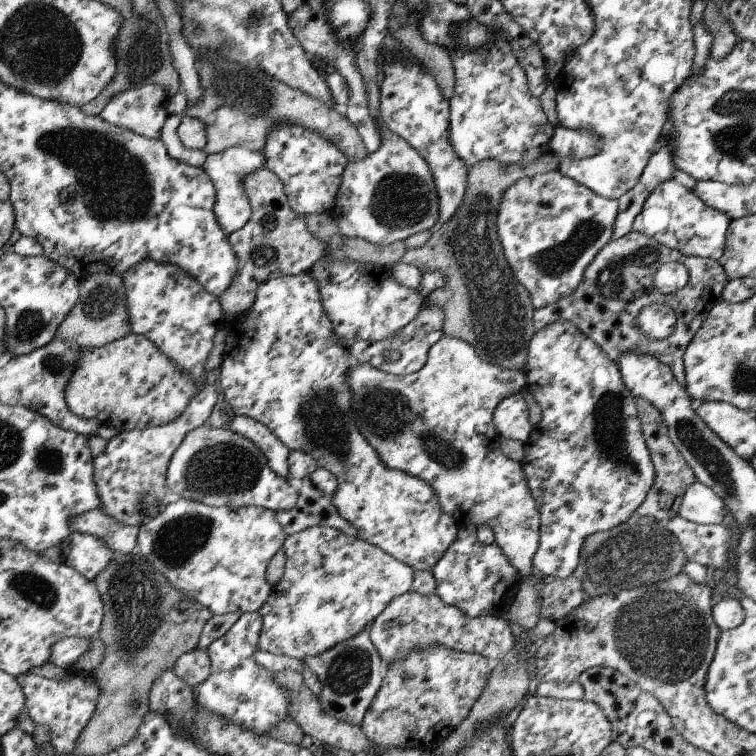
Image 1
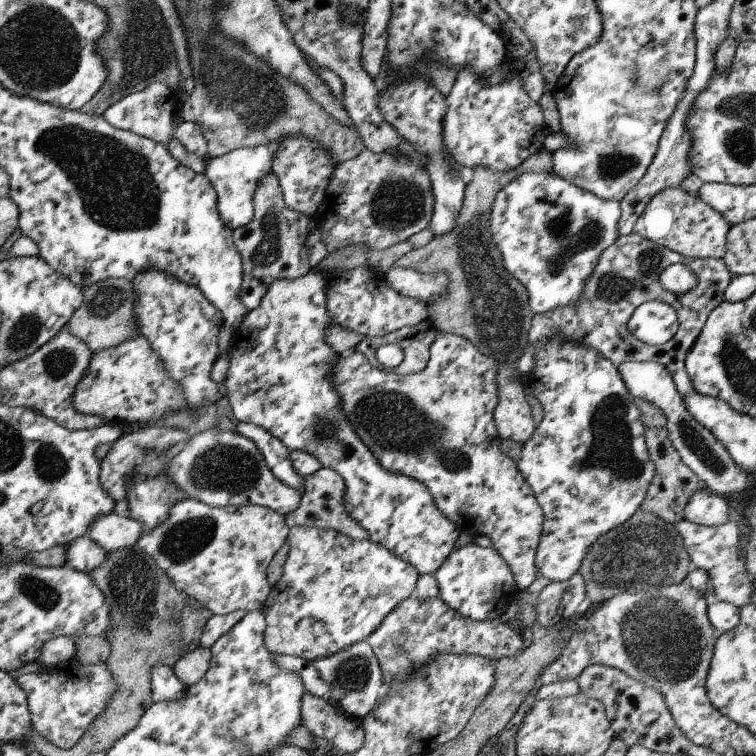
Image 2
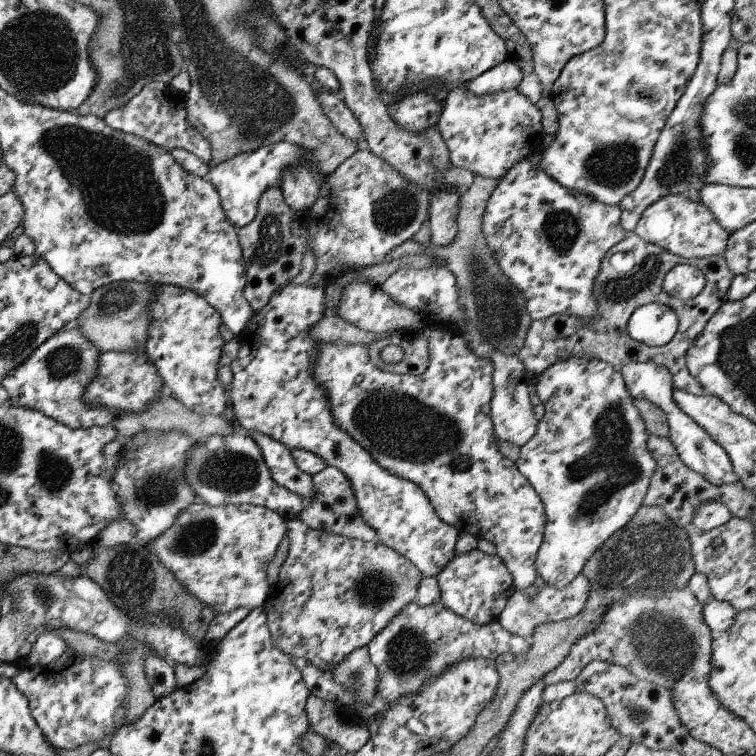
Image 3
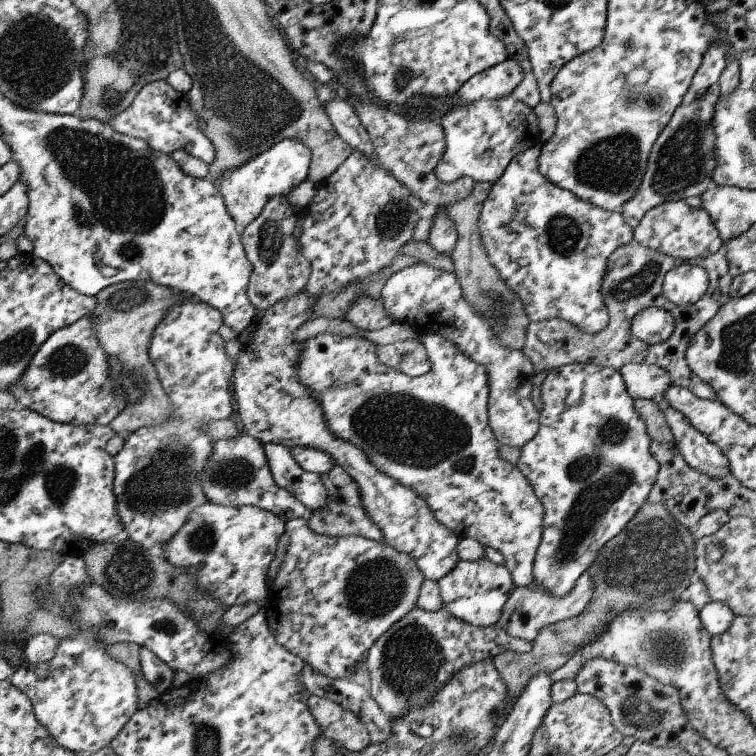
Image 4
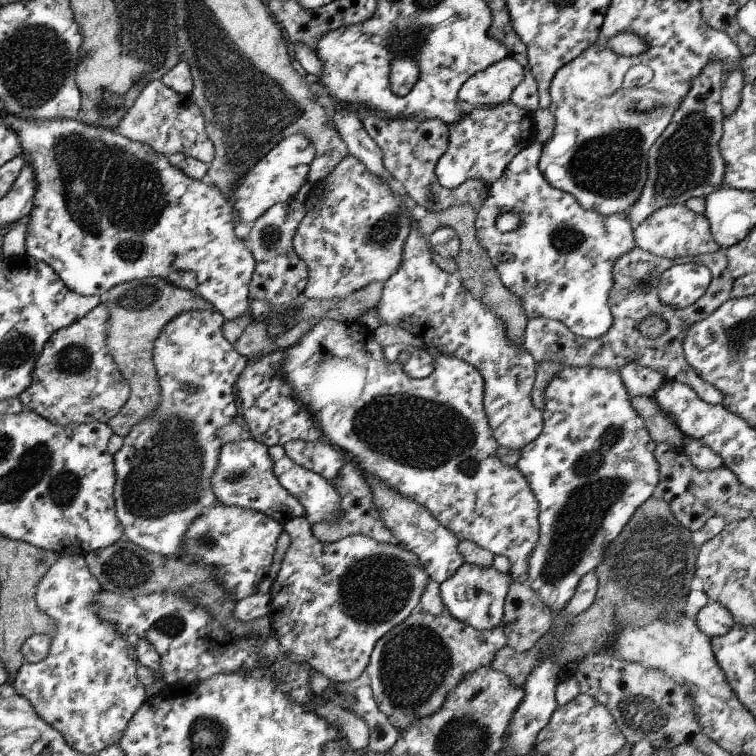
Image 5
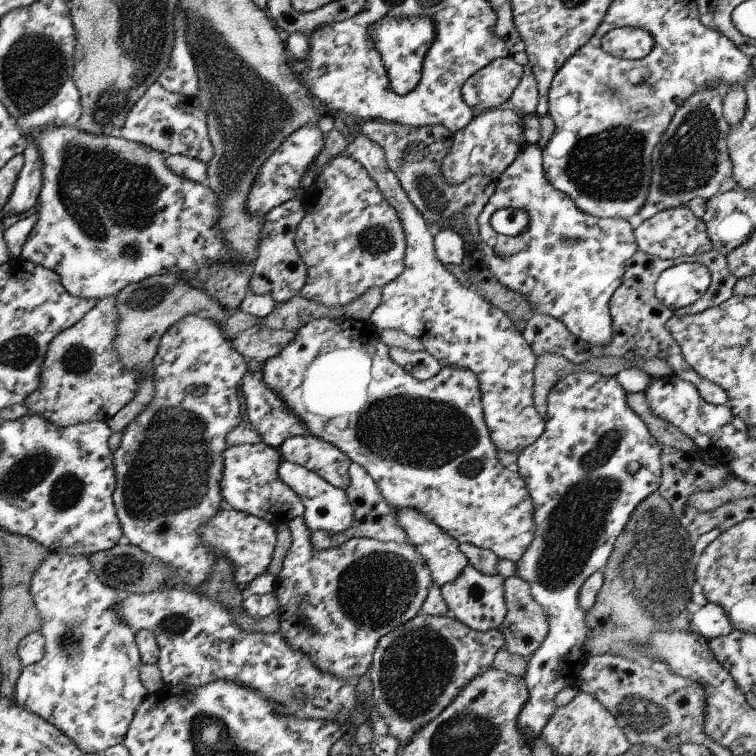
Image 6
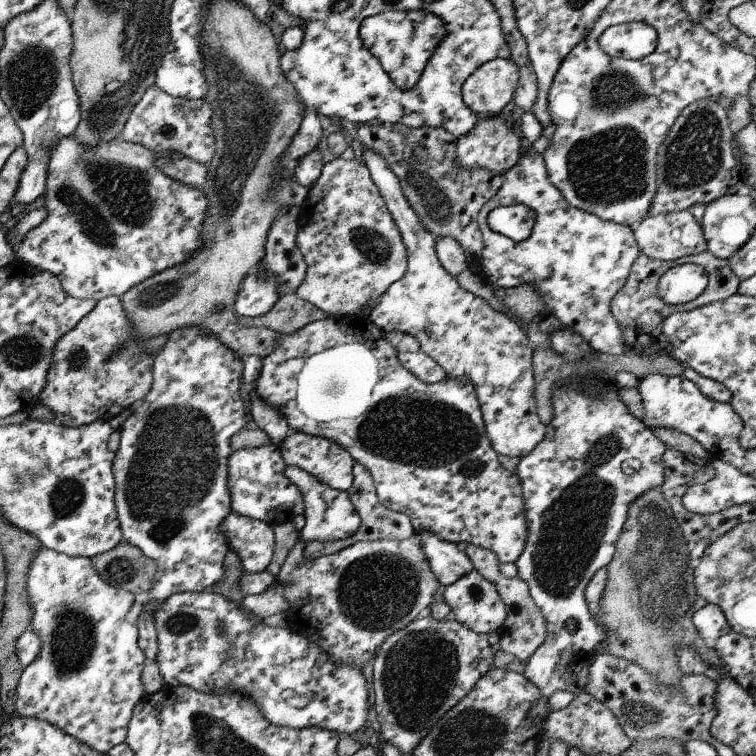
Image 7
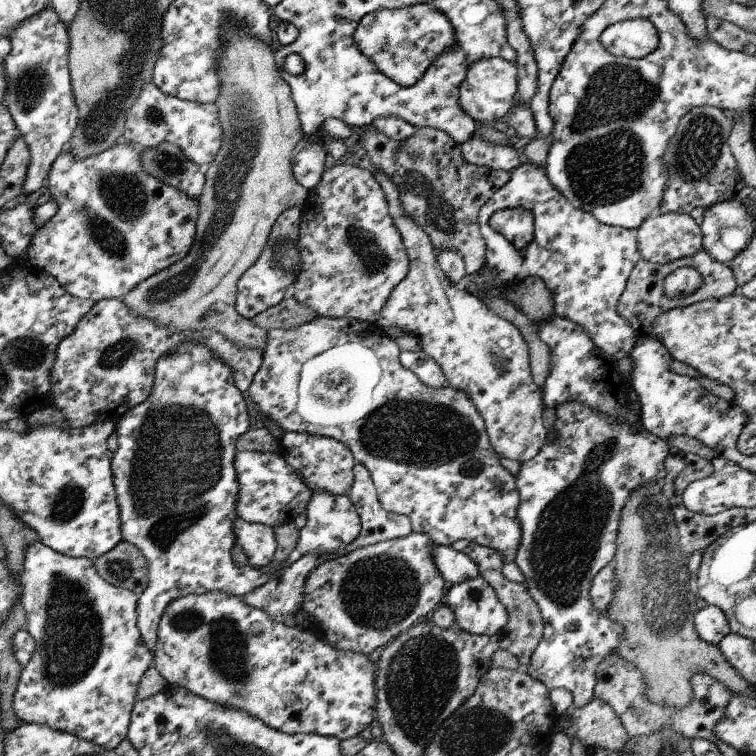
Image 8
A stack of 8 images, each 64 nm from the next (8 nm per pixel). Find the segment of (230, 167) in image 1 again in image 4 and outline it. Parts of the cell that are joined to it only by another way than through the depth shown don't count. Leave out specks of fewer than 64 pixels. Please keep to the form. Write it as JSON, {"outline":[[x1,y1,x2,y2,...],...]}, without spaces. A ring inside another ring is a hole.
{"outline":[[295,137,281,140,268,150,260,152,255,157,252,156,246,164,224,172,222,178,218,178,214,183,220,190,226,208,236,225,246,228,250,222,258,218,263,206,266,206,266,202,274,194,286,197,294,186,304,182,308,177,310,158,312,158,310,147,306,147,299,138]]}

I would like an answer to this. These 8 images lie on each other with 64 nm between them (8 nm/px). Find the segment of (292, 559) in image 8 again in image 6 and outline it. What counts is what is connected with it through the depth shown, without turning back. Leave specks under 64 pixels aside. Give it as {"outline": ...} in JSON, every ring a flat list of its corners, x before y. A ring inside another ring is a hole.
{"outline":[[288,460,280,462,278,476,280,476,280,480,284,484,290,485,290,488,294,490,294,494,298,498,301,498,304,505,303,517,310,533,314,532,314,530,324,530,329,534,340,534,340,532,344,532,344,530,348,530,352,526,354,510,348,504,348,498,346,498,344,489,335,487,315,472]]}

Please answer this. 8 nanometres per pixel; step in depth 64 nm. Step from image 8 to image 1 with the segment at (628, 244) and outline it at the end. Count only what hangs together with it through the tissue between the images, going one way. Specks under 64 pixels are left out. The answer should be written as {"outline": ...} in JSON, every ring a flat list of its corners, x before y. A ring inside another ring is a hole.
{"outline":[[558,169,521,178,502,196,496,230,508,266,530,295,535,310,570,296,584,270,612,238,618,201,592,192]]}

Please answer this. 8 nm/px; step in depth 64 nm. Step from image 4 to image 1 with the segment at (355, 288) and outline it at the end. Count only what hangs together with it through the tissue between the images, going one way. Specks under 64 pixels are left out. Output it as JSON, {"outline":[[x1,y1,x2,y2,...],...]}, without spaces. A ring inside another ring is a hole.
{"outline":[[546,154,538,160,503,164,494,158,476,162,467,170,467,184,462,198,462,204,456,208,454,216,448,222,436,222,429,230,416,232,408,236,404,243,406,252,398,263,414,265,420,272,439,271,448,278,444,288,434,290,428,296,432,304,438,304,444,312,443,335,458,338,467,342,478,353,478,358,496,364,500,368,523,371,528,356,528,345,534,333,533,316,535,308,526,288,518,282,512,268,503,253,496,230,496,215,504,192,521,178,530,178,556,170,559,167,559,157]]}

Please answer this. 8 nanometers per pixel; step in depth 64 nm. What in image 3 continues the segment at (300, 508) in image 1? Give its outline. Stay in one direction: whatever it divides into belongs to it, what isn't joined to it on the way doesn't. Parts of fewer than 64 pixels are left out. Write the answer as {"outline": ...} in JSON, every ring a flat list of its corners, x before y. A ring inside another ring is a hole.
{"outline":[[327,466,318,474,312,475,312,482,316,486,316,496,303,500,304,510,298,514,298,520,305,522,314,530,326,530,332,534,340,534,346,538,362,539,366,542,377,542,374,528,366,526,366,521,360,516,356,508,356,498,348,477,344,476,338,468]]}

